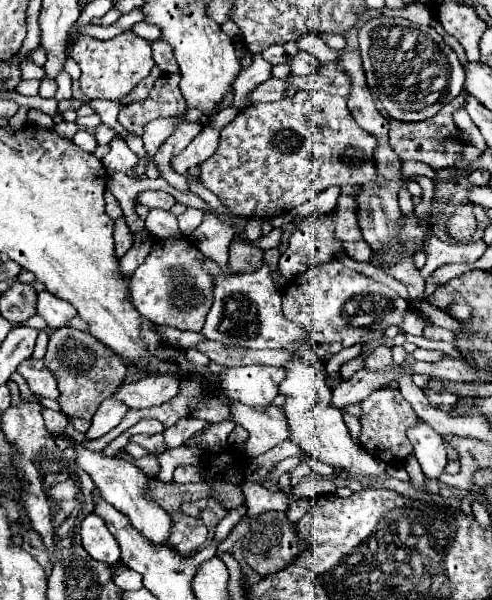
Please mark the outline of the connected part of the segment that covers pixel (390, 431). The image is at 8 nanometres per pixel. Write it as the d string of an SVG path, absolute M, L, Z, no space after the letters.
M398 388L376 390L374 394L370 394L362 402L362 410L364 410L364 418L360 418L362 434L358 438L362 448L370 450L372 454L376 454L386 464L394 464L396 460L402 462L408 454L412 454L412 444L406 436L406 428L412 426L412 422L416 422L418 418Z

